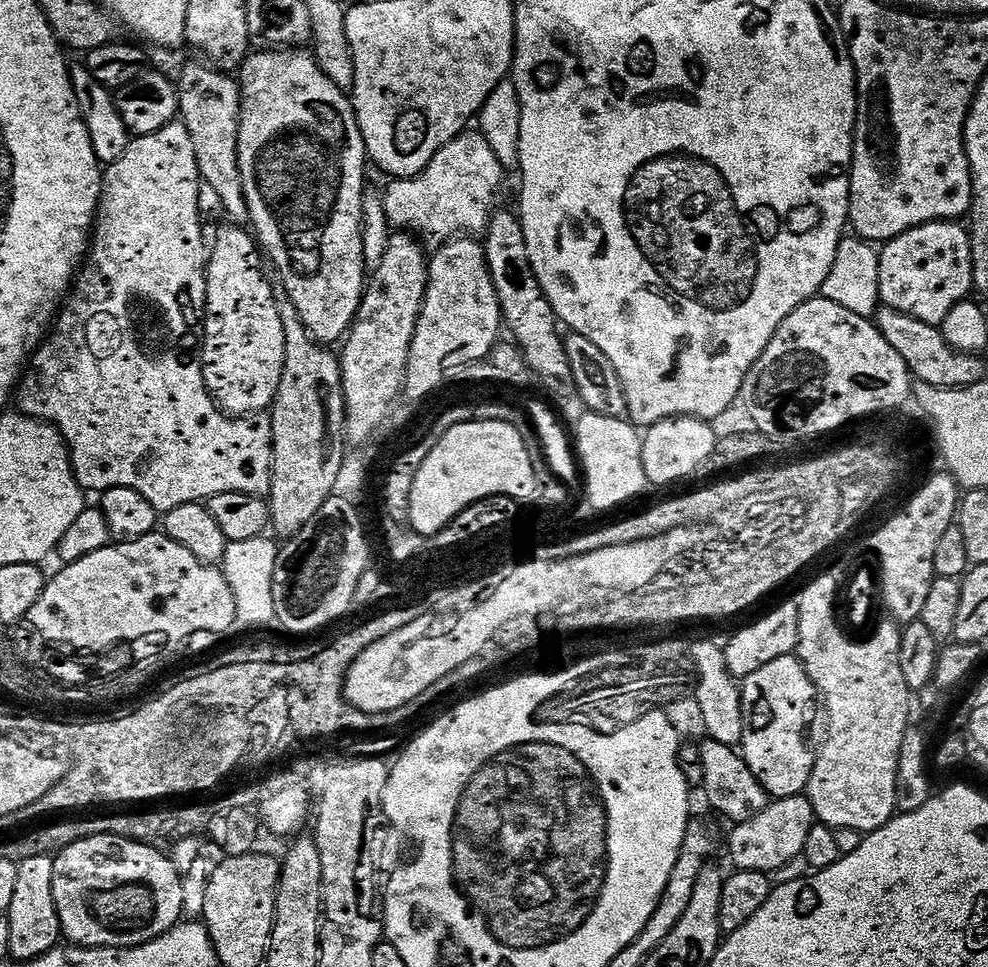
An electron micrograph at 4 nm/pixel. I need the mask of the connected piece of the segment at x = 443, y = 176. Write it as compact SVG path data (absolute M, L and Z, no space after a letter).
M473 130L456 136L440 152L440 160L432 160L428 169L413 180L396 180L384 196L384 212L392 224L408 228L409 233L416 234L419 228L436 228L436 232L450 232L458 236L458 228L486 228L494 215L492 203L496 200L496 191L506 176L506 169L500 165L490 142L483 132Z

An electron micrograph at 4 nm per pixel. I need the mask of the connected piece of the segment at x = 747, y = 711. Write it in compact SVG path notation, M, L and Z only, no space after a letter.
M795 655L774 658L774 662L766 662L749 676L743 677L741 706L744 715L744 738L742 755L750 766L754 778L772 798L787 798L801 795L808 787L808 779L812 773L813 753L808 753L808 744L804 741L804 727L808 724L808 715L812 712L812 703L818 700L816 688L808 671Z

